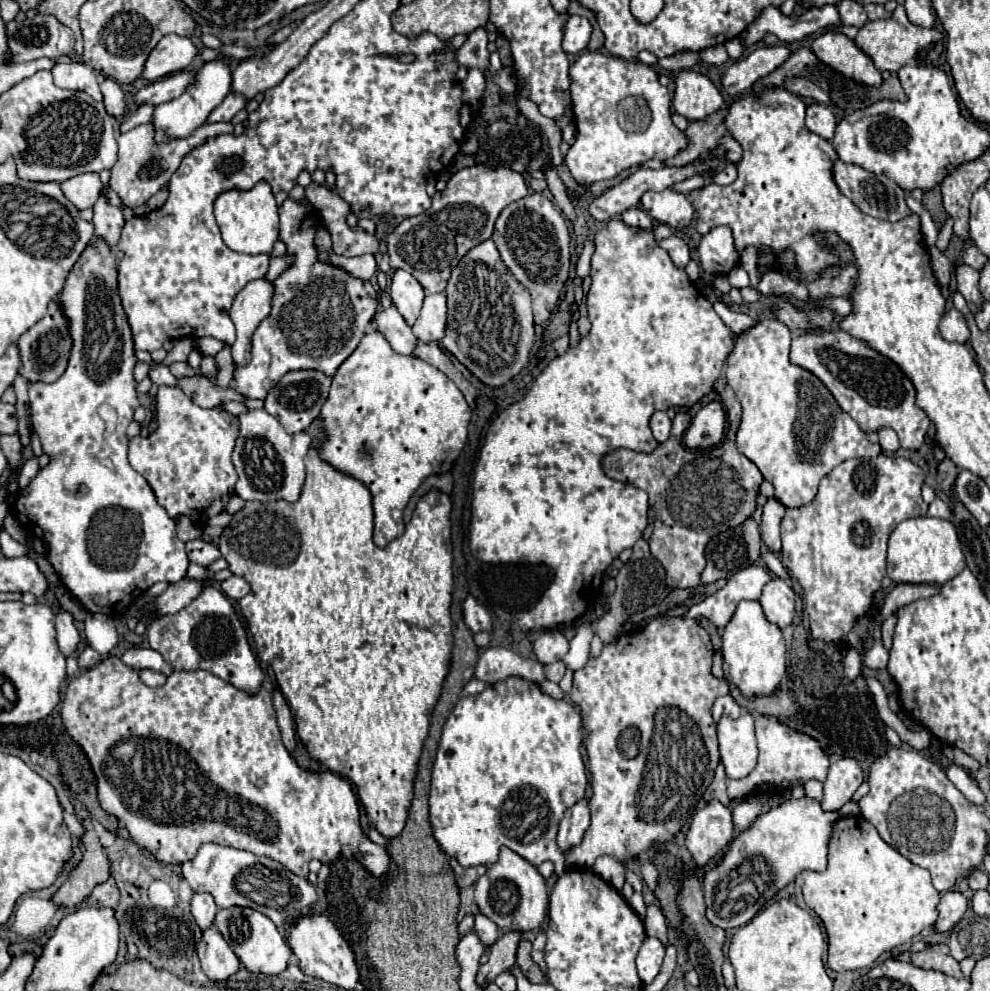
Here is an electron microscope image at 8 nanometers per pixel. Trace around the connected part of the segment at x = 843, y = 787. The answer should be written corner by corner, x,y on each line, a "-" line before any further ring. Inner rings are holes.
842,758
830,764
828,778
824,780
824,810
840,810
864,782
864,772
854,758

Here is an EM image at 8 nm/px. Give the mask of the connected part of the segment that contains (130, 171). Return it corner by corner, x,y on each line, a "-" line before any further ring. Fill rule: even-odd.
218,122
218,124
202,124
200,130
196,130
190,138
184,140
170,140
164,144
156,144
154,142
154,126
152,124
142,124
138,128
132,128
130,132
124,132
118,136
118,160
112,168
112,176
110,176
110,190
114,190
124,206
130,208
138,208
142,204
146,204
164,184
168,184
170,176
176,172
176,168
180,166
182,158
196,146
200,146
206,138
210,136
218,136
218,134
226,134
232,132
234,124
232,122

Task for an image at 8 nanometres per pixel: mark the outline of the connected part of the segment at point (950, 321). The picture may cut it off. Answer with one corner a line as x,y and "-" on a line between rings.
950,308
942,316
942,320
940,320
940,332
942,332
942,336
948,342
966,344
970,340
970,330
968,330
968,324
966,324
966,318
956,308

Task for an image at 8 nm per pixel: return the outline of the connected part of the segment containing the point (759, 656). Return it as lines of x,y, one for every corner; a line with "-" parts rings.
742,600
722,630
722,652
730,682
748,698
768,696
786,676
786,644
782,630
764,618
762,606
756,600

